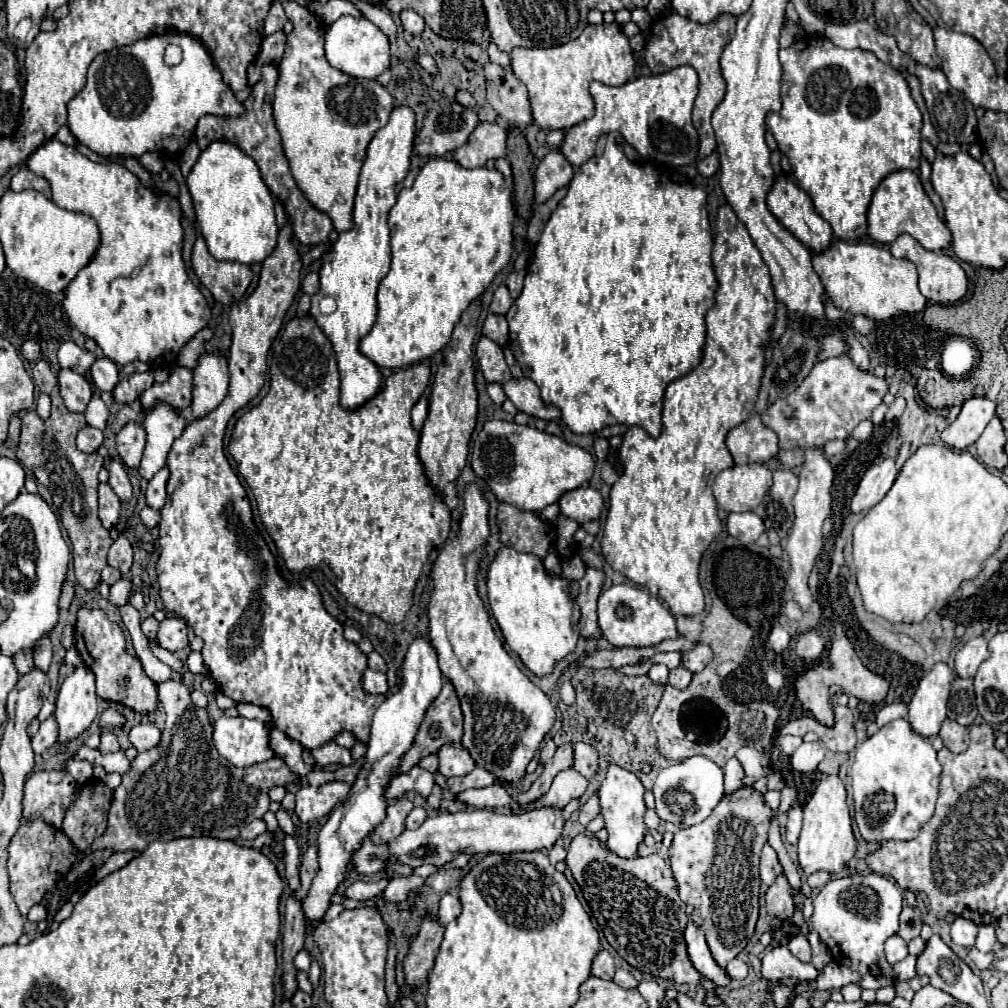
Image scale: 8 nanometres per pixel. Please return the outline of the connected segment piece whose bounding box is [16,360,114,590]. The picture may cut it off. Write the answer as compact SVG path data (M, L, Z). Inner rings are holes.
M38 360L32 368L32 378L40 392L48 394L52 400L52 412L46 420L38 416L38 412L30 410L22 418L22 434L18 444L18 462L32 470L36 480L42 482L50 492L52 498L58 498L60 504L60 520L62 526L68 530L68 538L72 542L72 556L74 556L74 572L76 580L82 588L94 590L100 582L100 572L106 566L108 550L114 542L110 530L106 530L98 518L98 470L104 466L104 458L100 454L84 454L76 446L76 434L80 428L86 426L84 414L74 414L64 406L64 400L58 392L56 374L50 370L46 360Z

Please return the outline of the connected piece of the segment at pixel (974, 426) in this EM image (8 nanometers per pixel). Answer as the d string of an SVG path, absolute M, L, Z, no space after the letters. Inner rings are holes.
M970 398L964 402L958 418L942 432L942 442L956 450L966 450L984 432L986 424L996 416L996 404L988 398Z

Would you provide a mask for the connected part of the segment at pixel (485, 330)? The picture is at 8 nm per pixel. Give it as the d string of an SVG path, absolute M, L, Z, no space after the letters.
M488 314L482 326L482 334L488 336L490 340L494 340L496 344L504 346L508 342L508 324L504 316L498 314Z

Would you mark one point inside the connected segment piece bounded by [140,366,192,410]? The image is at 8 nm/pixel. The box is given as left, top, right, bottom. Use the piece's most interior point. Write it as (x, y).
(177, 390)

